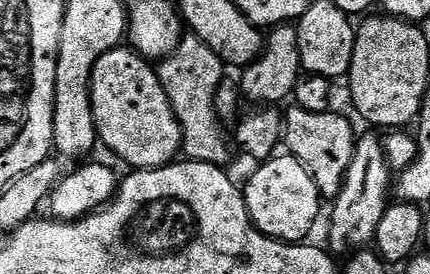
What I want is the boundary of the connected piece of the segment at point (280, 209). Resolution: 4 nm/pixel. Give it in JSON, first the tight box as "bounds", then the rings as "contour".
{"bounds":[243,156,323,244],"contour":[[[274,156],[268,160],[262,161],[261,166],[249,178],[249,183],[244,183],[243,193],[245,203],[249,209],[249,216],[253,220],[254,226],[266,234],[269,238],[275,238],[278,242],[287,242],[290,244],[301,244],[306,241],[305,238],[313,230],[313,225],[317,222],[317,213],[321,210],[323,199],[317,190],[315,180],[311,180],[311,176],[307,176],[307,168],[303,168],[303,164],[299,164],[299,160],[295,160],[292,156]]]}

